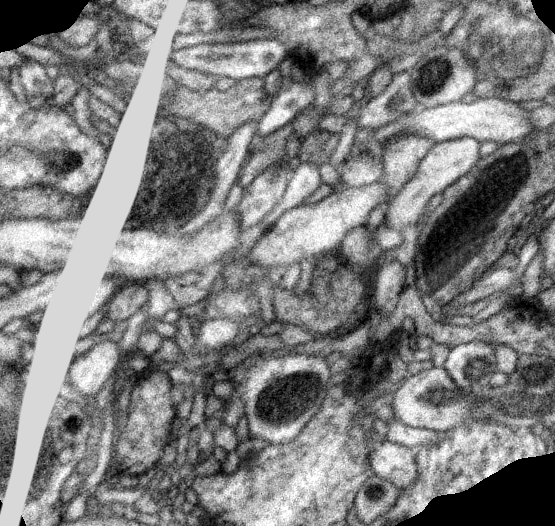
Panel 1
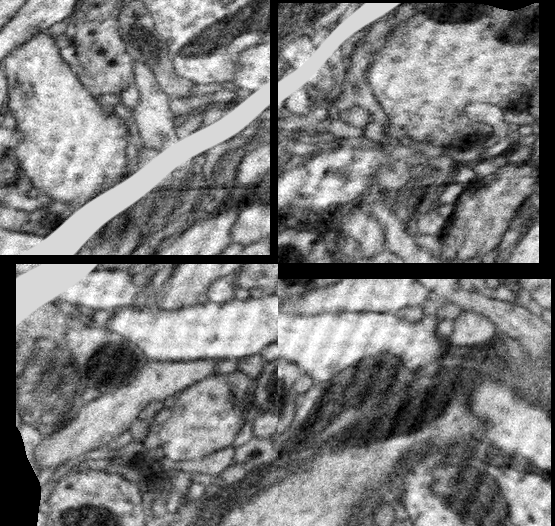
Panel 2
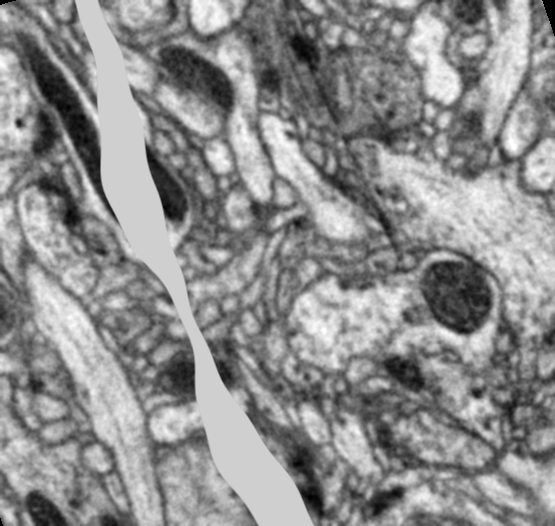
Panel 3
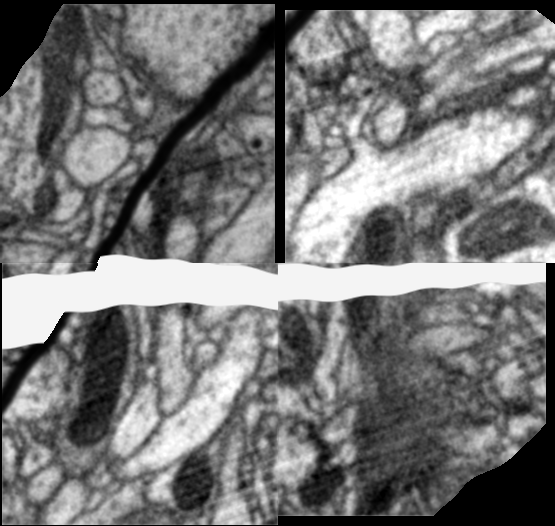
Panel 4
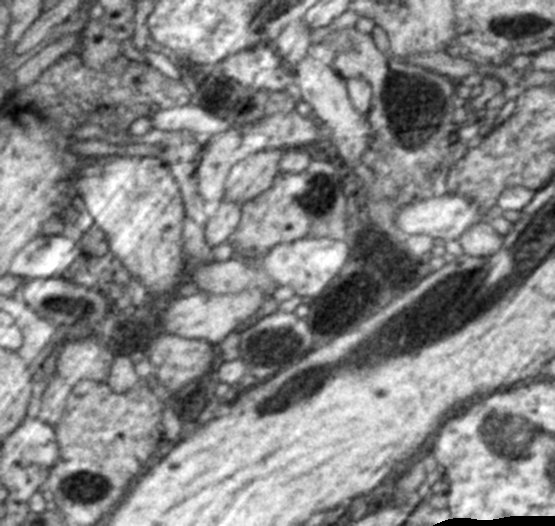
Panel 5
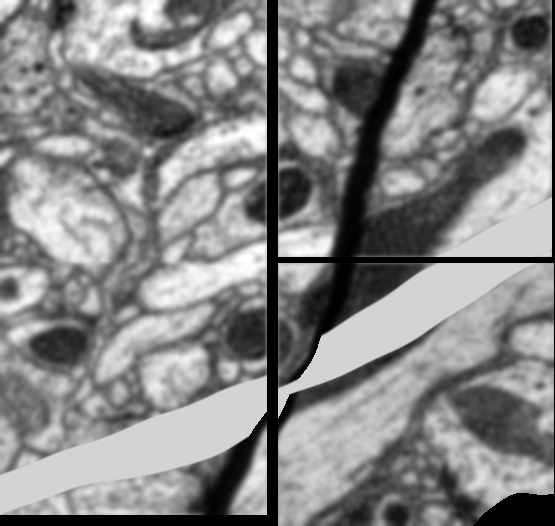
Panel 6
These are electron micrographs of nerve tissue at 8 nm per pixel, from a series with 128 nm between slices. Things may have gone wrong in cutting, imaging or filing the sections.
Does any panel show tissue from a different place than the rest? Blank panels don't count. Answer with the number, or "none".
none

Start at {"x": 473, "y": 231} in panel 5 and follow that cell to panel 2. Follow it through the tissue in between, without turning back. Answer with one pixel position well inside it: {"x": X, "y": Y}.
{"x": 469, "y": 328}

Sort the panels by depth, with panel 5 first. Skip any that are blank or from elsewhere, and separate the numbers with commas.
5, 6, 2, 4, 1, 3

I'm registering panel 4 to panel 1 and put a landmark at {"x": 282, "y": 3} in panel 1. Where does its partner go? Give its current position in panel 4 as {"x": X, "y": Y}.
{"x": 355, "y": 482}

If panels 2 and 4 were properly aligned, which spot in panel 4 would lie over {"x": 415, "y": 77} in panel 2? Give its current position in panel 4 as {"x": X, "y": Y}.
{"x": 185, "y": 22}

